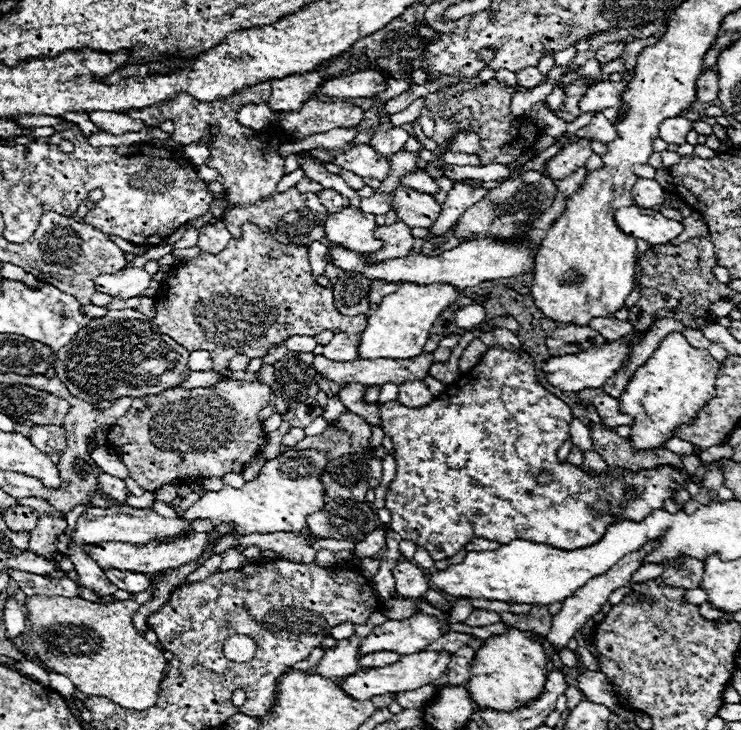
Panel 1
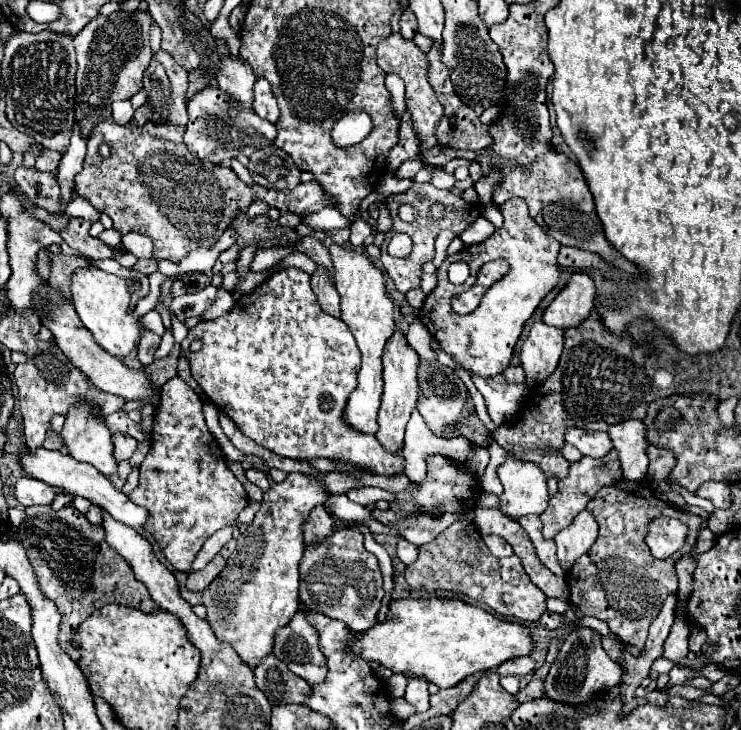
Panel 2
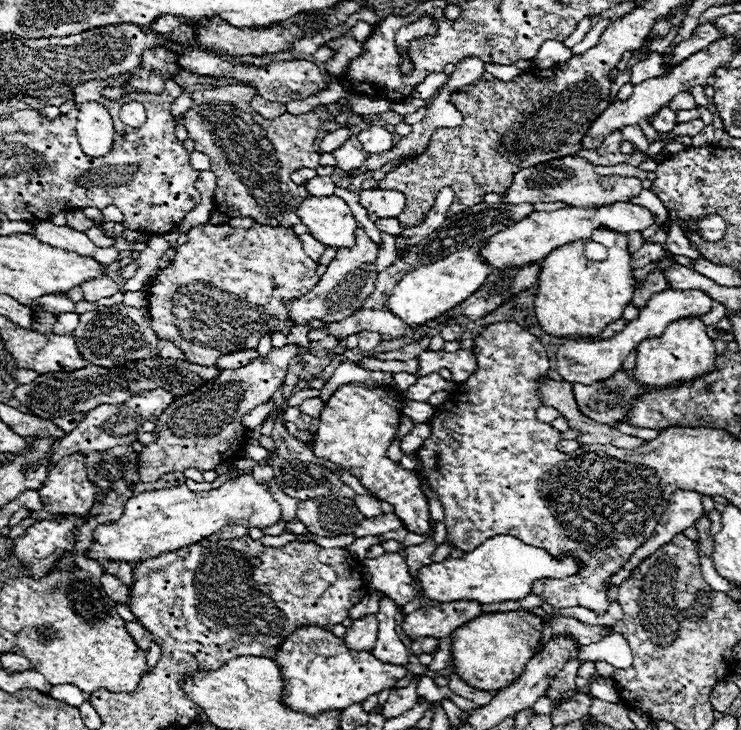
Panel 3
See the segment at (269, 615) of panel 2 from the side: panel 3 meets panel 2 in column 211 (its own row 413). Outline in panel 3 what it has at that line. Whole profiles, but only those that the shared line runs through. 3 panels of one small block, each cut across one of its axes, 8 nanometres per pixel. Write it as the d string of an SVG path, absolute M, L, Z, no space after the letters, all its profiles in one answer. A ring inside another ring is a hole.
M622 370L608 378L608 382L596 382L592 386L574 384L574 398L582 414L610 426L614 422L622 422L632 398L646 392L648 388L636 384L634 378Z

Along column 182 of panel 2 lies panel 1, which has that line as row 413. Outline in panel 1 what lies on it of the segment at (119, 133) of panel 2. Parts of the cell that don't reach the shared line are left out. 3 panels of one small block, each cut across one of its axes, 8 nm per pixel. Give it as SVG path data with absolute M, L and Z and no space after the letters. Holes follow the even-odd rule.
M264 364L260 372L256 372L254 382L246 380L220 380L216 386L210 388L170 388L158 396L142 396L132 402L132 408L112 426L108 434L108 448L112 448L118 458L130 470L130 476L144 488L144 490L158 490L162 482L172 480L186 480L190 476L202 478L222 478L226 472L242 472L244 464L250 462L260 446L266 442L266 434L262 430L262 422L258 420L258 412L268 406L270 394L274 384L274 366ZM136 412L142 412L136 416Z

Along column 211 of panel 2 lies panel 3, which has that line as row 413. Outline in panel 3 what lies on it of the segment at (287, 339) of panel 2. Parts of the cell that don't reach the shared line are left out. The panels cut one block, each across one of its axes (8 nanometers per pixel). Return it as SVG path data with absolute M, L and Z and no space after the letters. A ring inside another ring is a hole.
M344 384L332 394L320 412L320 424L312 442L312 450L316 456L350 470L352 476L356 476L358 482L372 492L374 498L390 502L396 516L410 532L424 534L430 528L430 512L426 496L420 490L420 482L412 470L400 468L386 456L386 450L398 428L402 414L400 410L400 394L390 386L368 388L364 384Z

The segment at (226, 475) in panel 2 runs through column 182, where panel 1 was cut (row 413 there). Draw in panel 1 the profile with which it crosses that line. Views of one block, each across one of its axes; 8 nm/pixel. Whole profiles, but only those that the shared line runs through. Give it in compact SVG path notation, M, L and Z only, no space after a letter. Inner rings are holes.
M490 346L470 372L464 372L458 380L448 384L430 404L408 408L394 400L380 406L380 416L382 430L392 438L398 464L396 478L386 492L386 508L392 514L392 522L386 528L426 548L434 560L454 556L474 538L498 540L500 544L528 540L562 550L586 548L604 536L608 524L620 520L642 522L652 510L662 508L664 500L672 498L680 484L702 482L710 470L710 464L704 462L700 462L694 476L674 466L658 466L640 472L608 466L608 472L596 476L586 474L580 466L570 462L560 462L556 452L562 442L568 440L572 412L564 400L542 386L534 358L524 348L510 352ZM542 472L550 472L554 480L550 484L538 484L536 478Z

